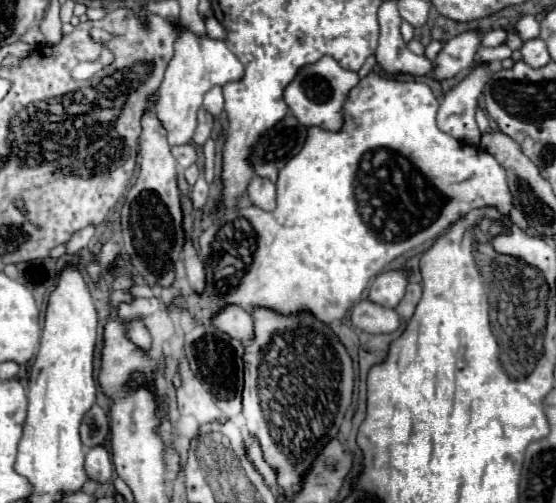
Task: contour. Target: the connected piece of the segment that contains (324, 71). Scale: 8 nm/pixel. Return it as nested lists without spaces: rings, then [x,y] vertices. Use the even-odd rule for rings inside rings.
[[[321,58],[319,62],[311,66],[303,66],[299,74],[295,76],[295,82],[291,82],[283,94],[287,106],[303,122],[303,126],[319,126],[329,132],[339,132],[343,128],[343,104],[347,100],[347,94],[351,88],[359,84],[357,72],[343,70],[333,58]]]

